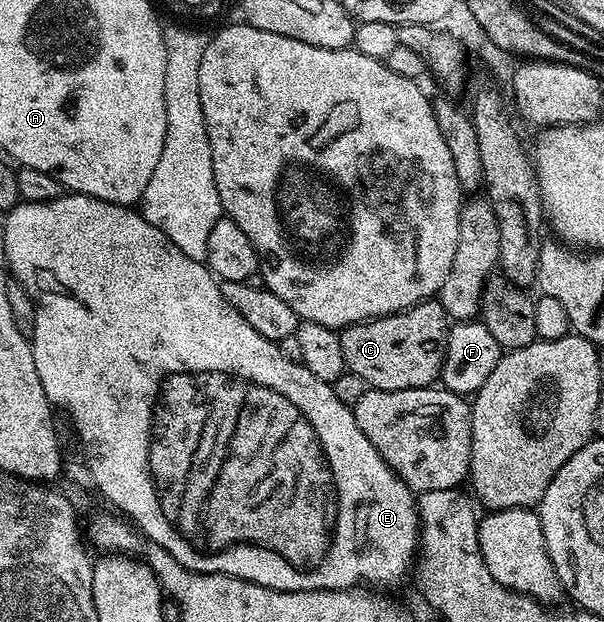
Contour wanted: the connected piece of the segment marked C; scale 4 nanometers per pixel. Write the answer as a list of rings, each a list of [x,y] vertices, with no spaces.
[[[437,299],[417,303],[400,313],[390,313],[387,317],[374,317],[372,321],[360,321],[358,325],[346,325],[338,330],[341,339],[341,355],[345,355],[346,372],[361,375],[368,387],[381,391],[405,391],[406,389],[426,389],[440,380],[443,360],[447,354],[447,330],[449,318],[445,307]]]

